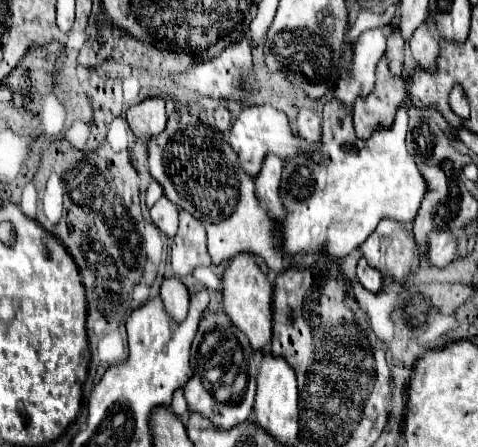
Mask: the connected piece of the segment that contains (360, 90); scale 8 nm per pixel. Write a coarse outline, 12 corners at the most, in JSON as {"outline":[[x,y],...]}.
{"outline":[[371,28],[351,44],[333,98],[353,110],[375,86],[375,68],[393,34]]}

